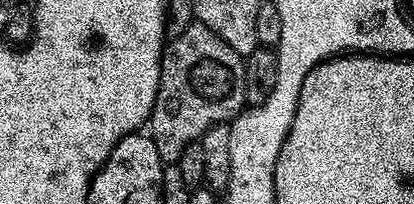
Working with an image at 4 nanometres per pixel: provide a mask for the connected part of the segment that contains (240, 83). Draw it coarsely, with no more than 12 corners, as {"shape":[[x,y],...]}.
{"shape":[[209,26],[164,47],[149,135],[164,165],[247,104]]}

